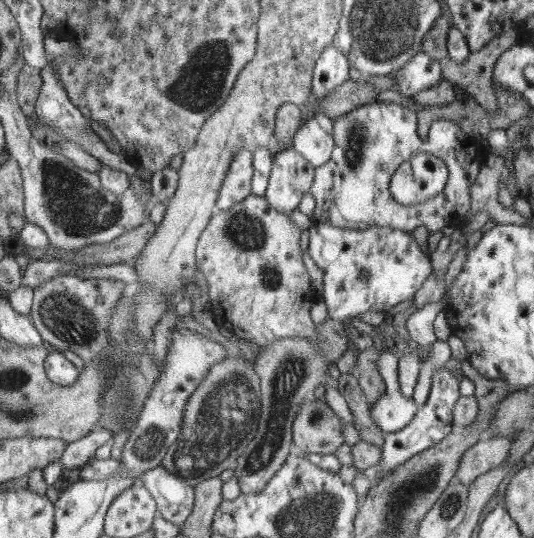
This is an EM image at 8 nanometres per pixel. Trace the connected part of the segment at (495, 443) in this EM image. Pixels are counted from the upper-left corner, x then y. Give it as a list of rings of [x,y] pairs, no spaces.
[[[491,437],[485,442],[477,441],[463,452],[455,476],[464,485],[469,485],[484,472],[499,466],[506,458],[512,441],[506,437]]]

